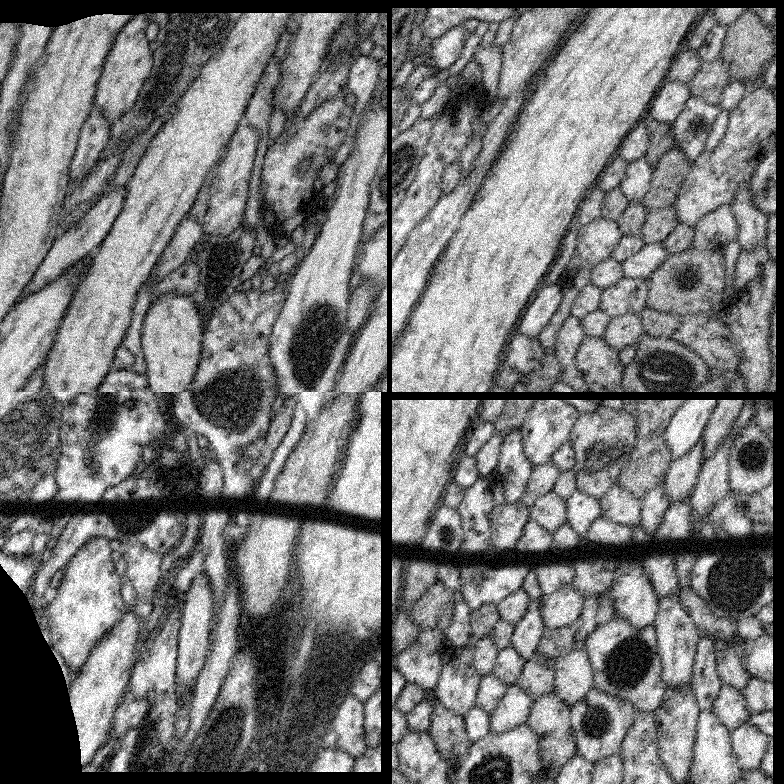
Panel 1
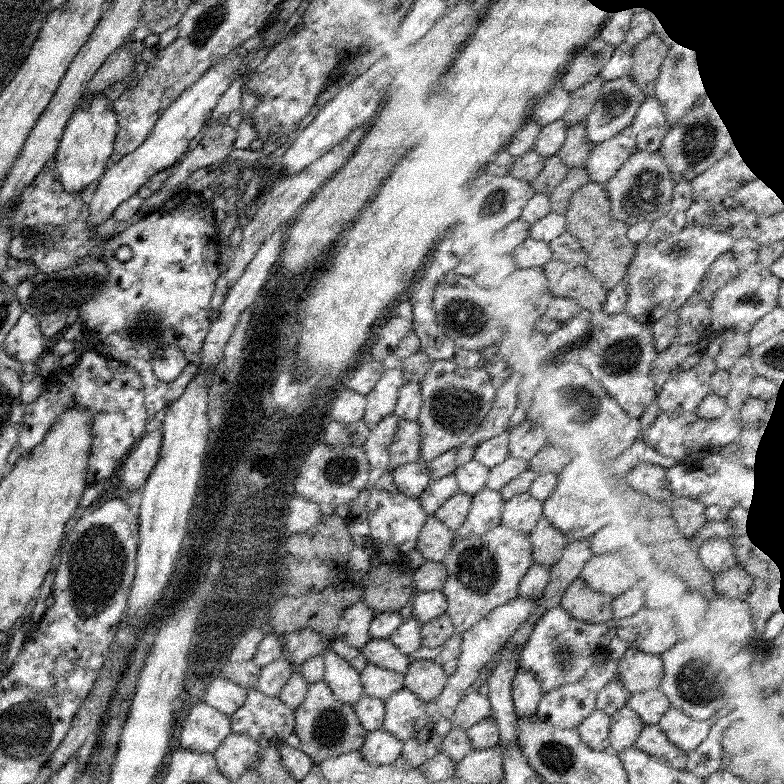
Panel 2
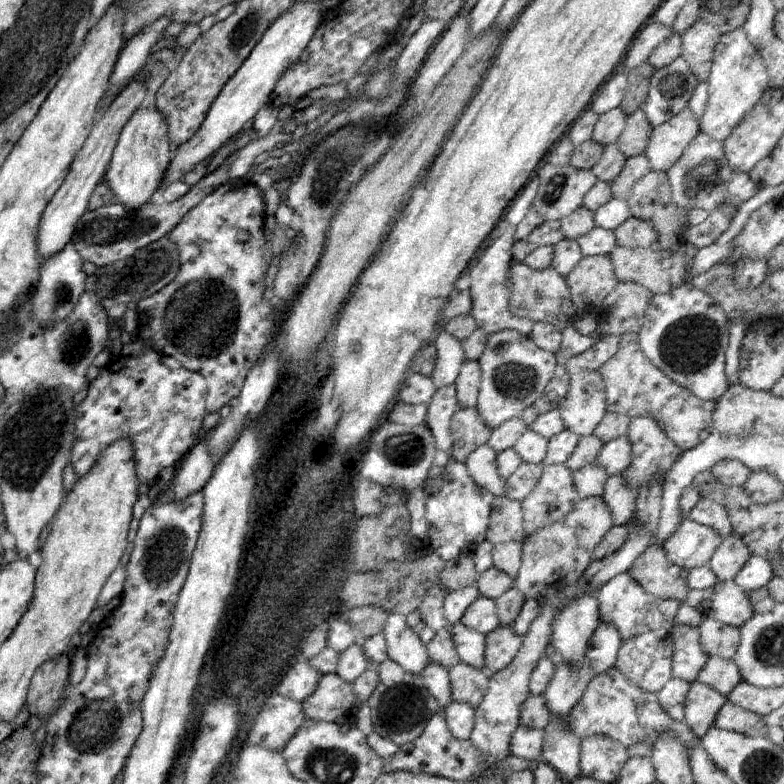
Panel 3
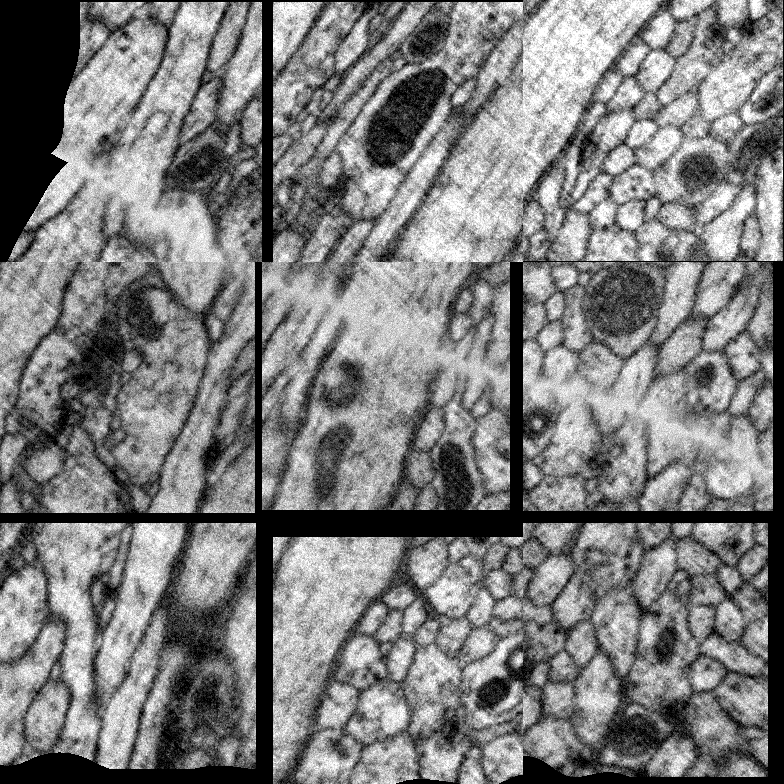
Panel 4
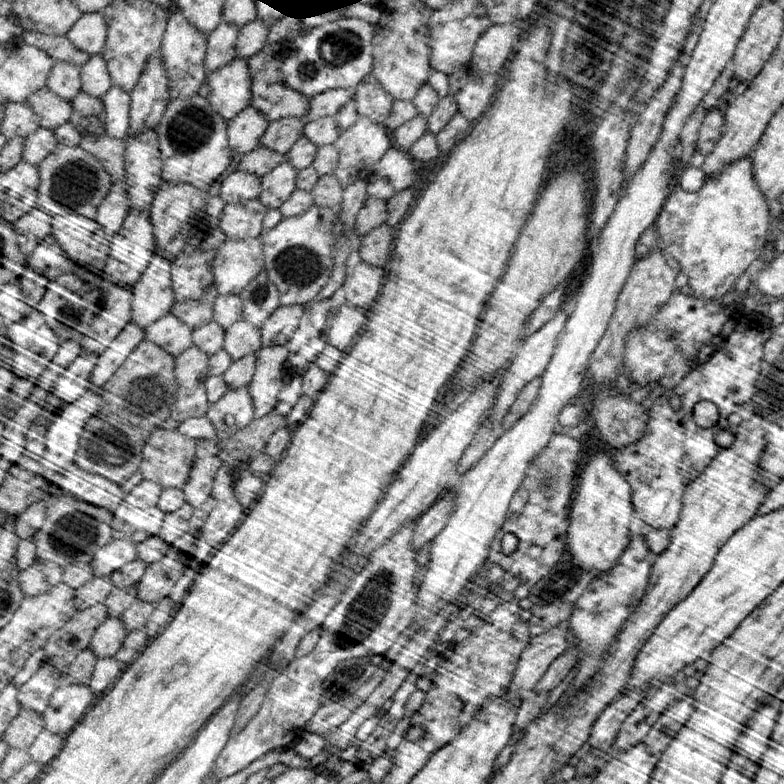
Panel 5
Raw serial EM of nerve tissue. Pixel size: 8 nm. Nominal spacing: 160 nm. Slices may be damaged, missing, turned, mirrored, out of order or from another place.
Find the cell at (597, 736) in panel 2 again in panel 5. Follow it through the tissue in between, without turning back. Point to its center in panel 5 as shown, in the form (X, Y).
(95, 81)

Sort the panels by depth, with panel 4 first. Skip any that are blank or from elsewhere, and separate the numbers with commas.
4, 5, 1, 3, 2

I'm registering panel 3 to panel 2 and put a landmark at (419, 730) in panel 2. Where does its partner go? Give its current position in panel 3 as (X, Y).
(491, 708)

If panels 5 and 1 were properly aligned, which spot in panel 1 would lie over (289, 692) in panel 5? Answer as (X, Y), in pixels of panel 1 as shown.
(457, 143)

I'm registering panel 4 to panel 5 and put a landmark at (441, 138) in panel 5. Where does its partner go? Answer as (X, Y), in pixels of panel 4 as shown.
(377, 612)

